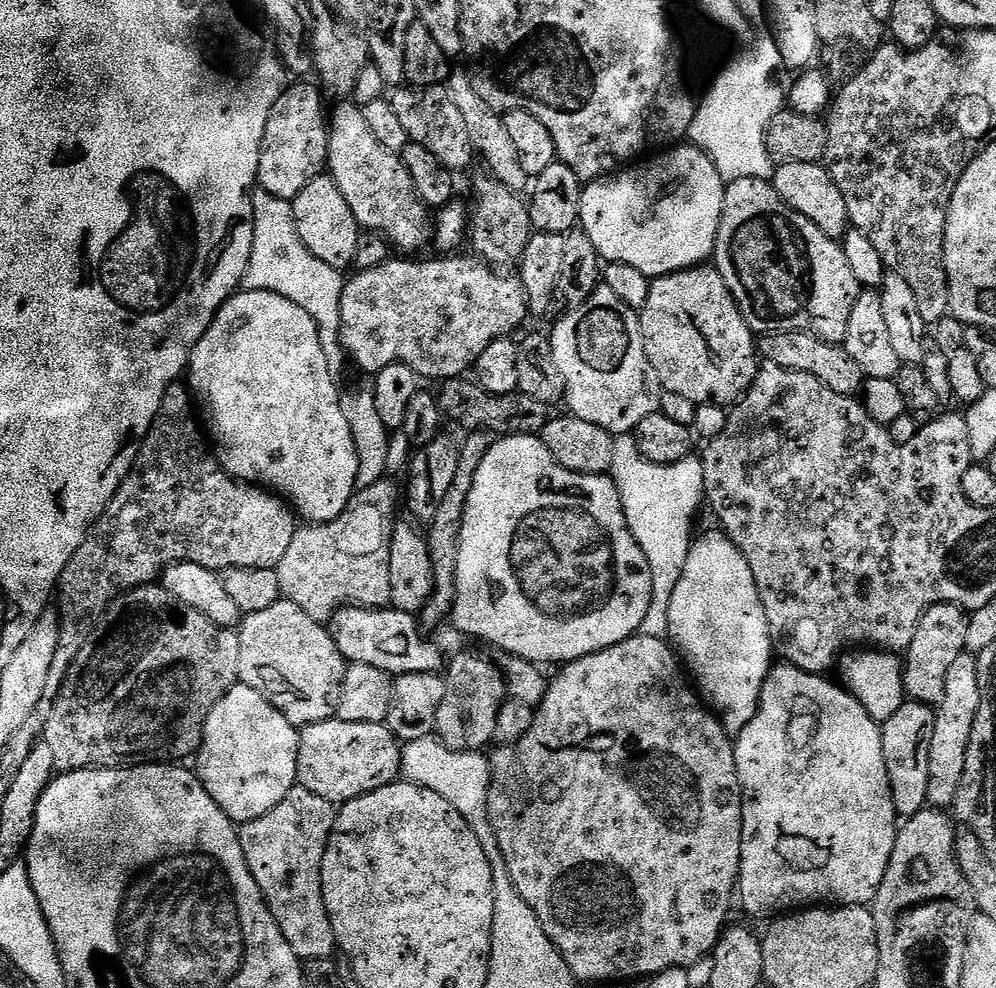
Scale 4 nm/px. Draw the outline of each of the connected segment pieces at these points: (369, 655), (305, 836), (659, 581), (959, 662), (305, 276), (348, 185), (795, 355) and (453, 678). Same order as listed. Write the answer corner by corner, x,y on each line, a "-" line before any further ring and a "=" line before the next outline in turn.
337,608
330,617
330,631
338,650
348,664
375,666
377,670
389,672
392,677
418,674
419,672
439,673
445,667
446,656
432,640
423,636
422,625
413,613
400,612
397,608
=
297,786
278,802
278,806
274,806
274,810
270,810
270,814
262,814
262,818
254,818
238,828
246,866
250,866
250,874
254,874
254,882
258,882
270,914
301,961
326,960
337,951
334,926
330,926
326,902
322,898
322,858
326,854
337,811
337,805
326,802
326,798
318,798
318,794
=
629,434
614,439
610,475
622,498
622,510
626,514
630,534
634,534
638,546
642,546
646,562
650,562
652,601
650,610
646,610
646,618
642,618
640,632
662,640
667,637
670,626
670,598
674,598
674,586
678,586
678,578
682,578
686,558
692,549
692,523
696,520
700,504
702,508
706,500
704,461
693,454
682,458
682,462
655,464
642,455
635,435
=
966,650
950,665
946,674
946,694
936,708
934,738
930,738
930,782
926,782
928,804
933,808
948,810
956,803
958,786
962,786
962,770
966,770
966,750
970,746
970,730
978,714
979,701
976,656
=
256,190
252,192
252,209
254,246
250,250
250,262
240,288
246,292
273,292
294,302
294,306
302,306
318,330
318,342
332,376
341,377
344,366
348,364
347,352
340,341
345,273
339,268
326,266
326,262
314,258
314,254
306,250
294,226
292,201
274,198
274,194
=
350,100
341,101
329,115
328,154
326,165
332,180
338,182
342,198
354,210
354,218
361,229
379,232
400,254
416,254
434,236
430,223
430,209
420,201
414,182
406,170
403,159
386,150
366,123
363,109
=
766,332
759,337
758,352
767,363
782,366
786,370
798,370
802,374
810,374
822,382
822,386
830,386
834,394
842,394
853,398
861,395
866,383
862,366
854,362
851,354
839,344
831,344
808,332
=
460,652
447,661
442,675
446,682
446,694
442,706
438,706
436,719
437,740
450,750
480,752
494,741
494,726
498,722
498,710
504,705
506,689
499,667
476,652

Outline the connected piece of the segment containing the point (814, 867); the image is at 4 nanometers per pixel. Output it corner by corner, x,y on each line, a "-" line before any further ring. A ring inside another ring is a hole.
787,662
777,663
764,680
760,705
754,718
750,718
750,726
746,726
746,730
742,730
742,734
734,740
738,782
742,794
742,854
738,904
741,904
752,916
776,918
793,910
803,910
816,905
868,906
878,894
878,886
882,886
882,878
886,878
886,866
890,862
890,854
894,850
898,831
898,817
892,801
886,762
882,758
881,725
847,688
839,683
831,684
824,679
828,678
815,672
804,672

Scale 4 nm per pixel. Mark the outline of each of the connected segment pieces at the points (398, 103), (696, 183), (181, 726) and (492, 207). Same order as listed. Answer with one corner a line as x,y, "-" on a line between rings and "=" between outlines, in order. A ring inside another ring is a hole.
403,86
396,93
390,96
395,112
402,121
402,126
406,129
409,141
418,146
426,146
426,150
430,150
430,154
434,154
434,158
438,158
438,162
442,162
442,166
446,166
449,172
459,174
463,168
468,168
474,159
474,151
470,142
469,131
466,128
465,119
452,97
451,91
447,87
437,86
435,88
414,88
411,86
=
688,142
661,151
648,159
585,183
579,227
590,238
590,242
594,242
601,261
634,266
634,270
642,270
642,274
650,278
669,276
672,272
703,265
707,261
704,259
707,256
709,259
716,251
716,235
724,209
726,183
723,177
711,158
701,148
=
159,583
144,584
132,592
125,592
105,610
104,615
96,622
90,638
82,650
78,650
78,658
70,666
60,693
56,695
52,713
44,727
42,743
50,746
54,754
54,766
57,773
77,772
83,768
138,768
142,764
158,764
161,762
184,762
184,759
195,757
204,741
204,723
214,710
216,703
236,687
240,671
238,670
238,654
240,653
240,638
233,629
223,628
210,618
203,616
194,606
186,606
174,594
170,594
=
483,174
476,180
472,192
476,197
470,203
470,219
468,221
468,236
471,251
486,264
504,266
515,265
526,250
526,242
530,242
533,226
530,222
528,205
517,193
512,192
502,182
491,174
-
476,251
476,252
475,252

